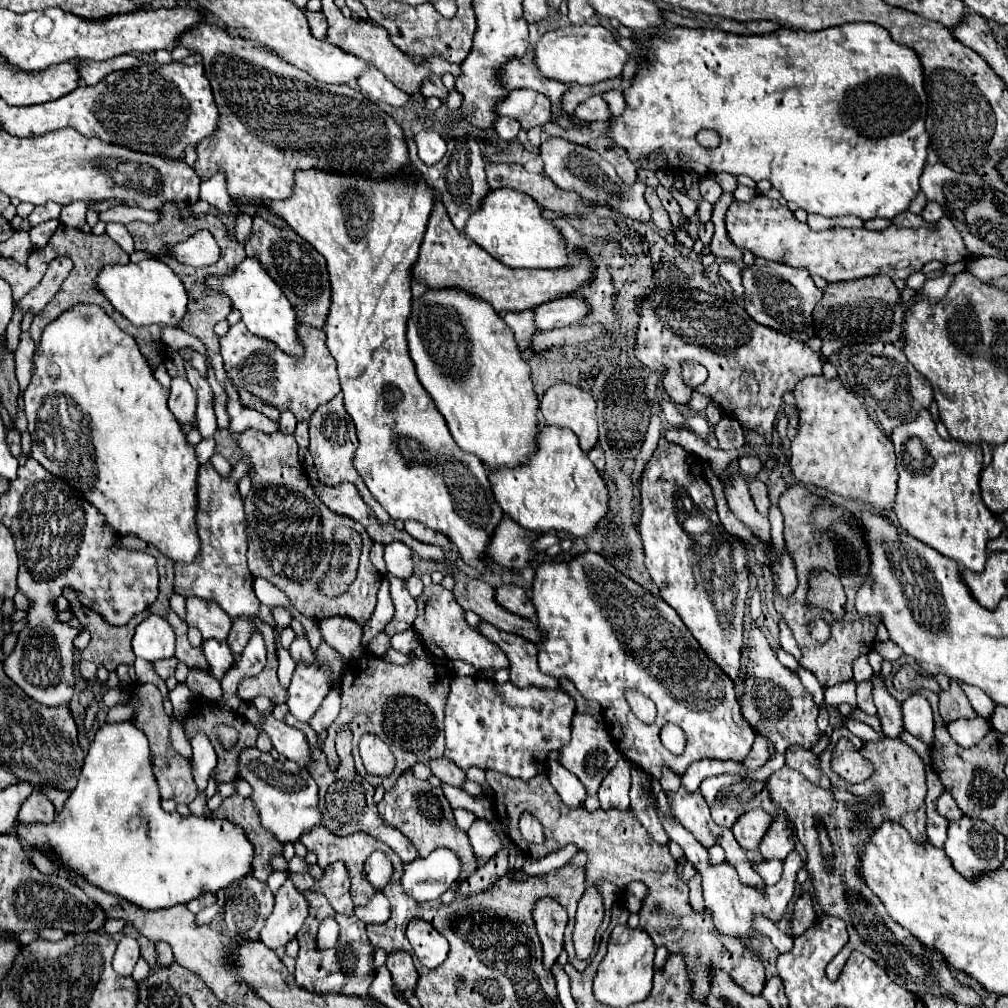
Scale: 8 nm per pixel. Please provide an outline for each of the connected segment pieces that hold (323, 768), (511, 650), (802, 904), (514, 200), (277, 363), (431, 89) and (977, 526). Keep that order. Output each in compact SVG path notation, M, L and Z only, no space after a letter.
M341 728L337 732L337 754L341 758L341 768L337 772L331 772L325 764L323 752L313 750L313 756L317 756L317 768L313 768L311 776L319 786L323 826L327 830L331 830L333 834L341 834L341 836L355 834L355 832L365 832L365 834L385 842L403 862L413 862L419 856L415 846L397 828L391 828L381 820L381 816L377 812L377 806L373 804L373 786L365 778L361 778L355 770L355 762L353 762L353 756L351 756L351 730L349 728Z
M481 622L477 628L481 634L489 636L489 640L493 640L509 658L511 666L511 682L515 686L527 688L527 686L537 686L537 688L559 688L559 680L545 676L539 668L537 668L537 648L533 642L525 640L519 634L509 634L509 632L501 632L495 626L491 626L489 622Z
M803 892L793 908L793 936L801 936L803 932L807 932L807 928L815 924L815 918L817 914L811 902L811 894Z
M499 188L497 192L489 192L483 200L481 210L473 214L473 218L467 220L465 234L477 242L485 252L489 252L495 260L509 268L565 268L571 266L571 256L567 254L563 234L541 216L541 208L533 202L531 196L525 196L523 192L509 190L509 188Z
M237 322L221 338L221 356L225 370L237 388L245 388L279 412L291 410L299 422L309 422L317 406L329 402L341 388L337 364L325 346L325 332L313 326L299 326L299 336L305 344L305 360L301 360L301 364L297 364L293 356L285 356L285 352L273 348L267 340L257 340L257 336L247 332L243 322Z
M431 74L423 84L421 84L421 94L423 96L437 96L439 100L445 102L447 98L447 88L443 86L441 78L437 74Z
M919 410L917 418L893 428L891 442L897 454L899 470L899 492L895 500L895 516L899 518L905 532L923 544L931 546L939 554L955 560L959 566L981 572L987 560L987 540L997 538L1003 530L1001 520L985 508L979 490L979 474L983 470L983 454L979 446L965 446L957 440L943 440L937 430L929 410Z

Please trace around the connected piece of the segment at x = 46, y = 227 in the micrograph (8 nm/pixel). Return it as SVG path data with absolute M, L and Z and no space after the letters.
M49 220L45 224L39 224L39 226L33 226L29 230L29 236L31 236L31 246L35 250L43 250L45 244L49 242L49 236L53 236L55 228L59 226L59 220Z

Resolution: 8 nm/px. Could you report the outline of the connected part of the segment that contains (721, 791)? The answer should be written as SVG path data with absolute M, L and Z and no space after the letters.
M719 774L705 778L699 790L711 808L713 822L719 826L733 826L735 820L751 808L761 808L775 814L765 782L739 774Z

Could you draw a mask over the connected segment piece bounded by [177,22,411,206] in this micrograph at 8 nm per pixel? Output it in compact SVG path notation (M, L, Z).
M201 22L189 28L177 38L177 46L201 54L205 76L211 82L221 114L217 134L197 146L195 172L201 180L209 180L217 172L225 174L227 190L239 204L245 200L243 206L247 206L247 202L249 206L255 206L261 200L289 198L293 194L293 174L297 170L317 168L339 174L357 174L369 180L385 180L393 176L399 178L411 166L403 128L361 92L349 86L329 88L329 84L313 80L305 70L285 62L269 48L253 40L243 40L241 36L231 36L217 24Z

